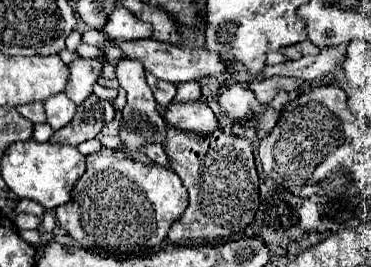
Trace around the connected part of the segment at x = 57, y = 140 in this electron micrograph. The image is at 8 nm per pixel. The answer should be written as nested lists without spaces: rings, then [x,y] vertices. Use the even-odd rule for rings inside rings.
[[[90,96],[84,100],[74,118],[60,130],[56,130],[50,136],[52,144],[68,144],[68,146],[78,146],[80,142],[92,140],[100,134],[102,126],[108,124],[114,118],[114,108],[108,100],[102,100],[98,96]]]

